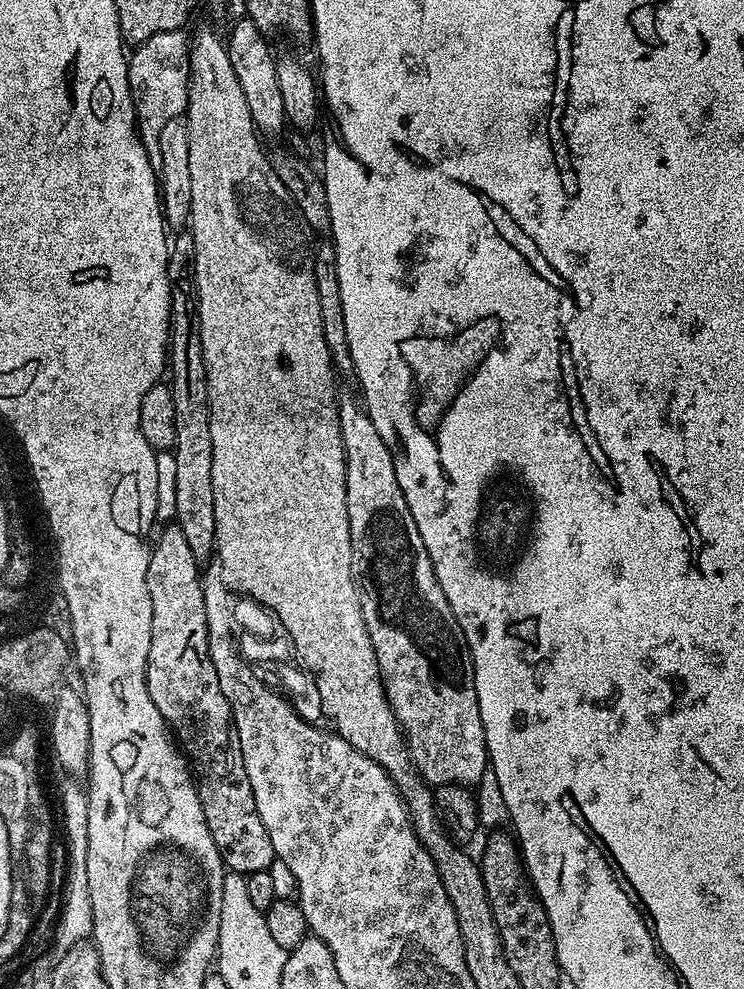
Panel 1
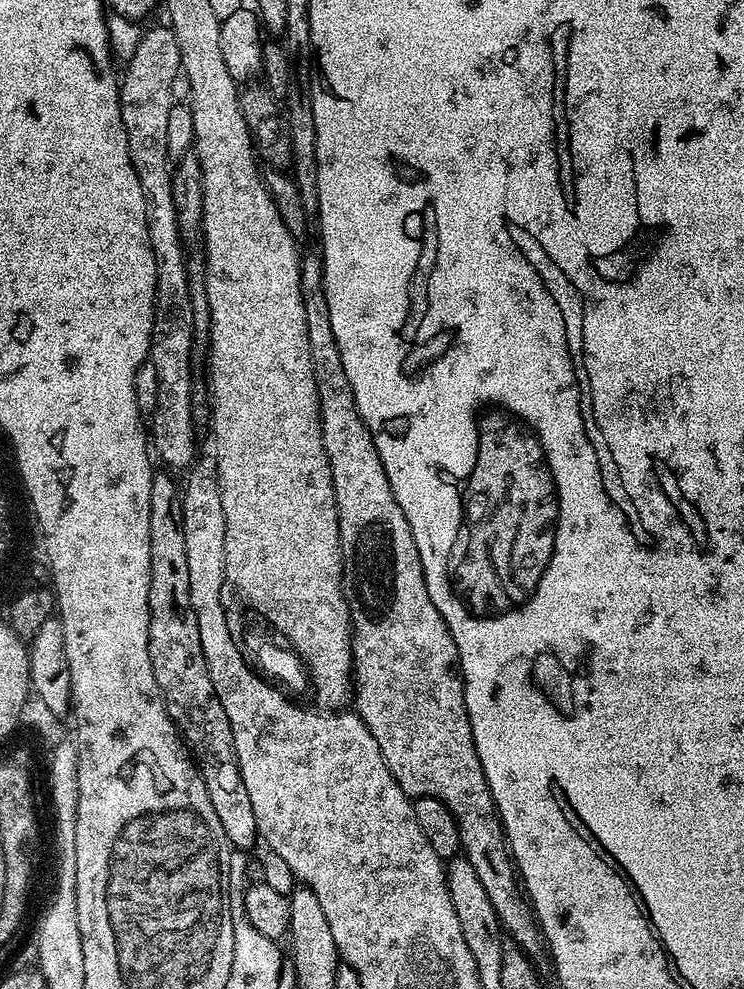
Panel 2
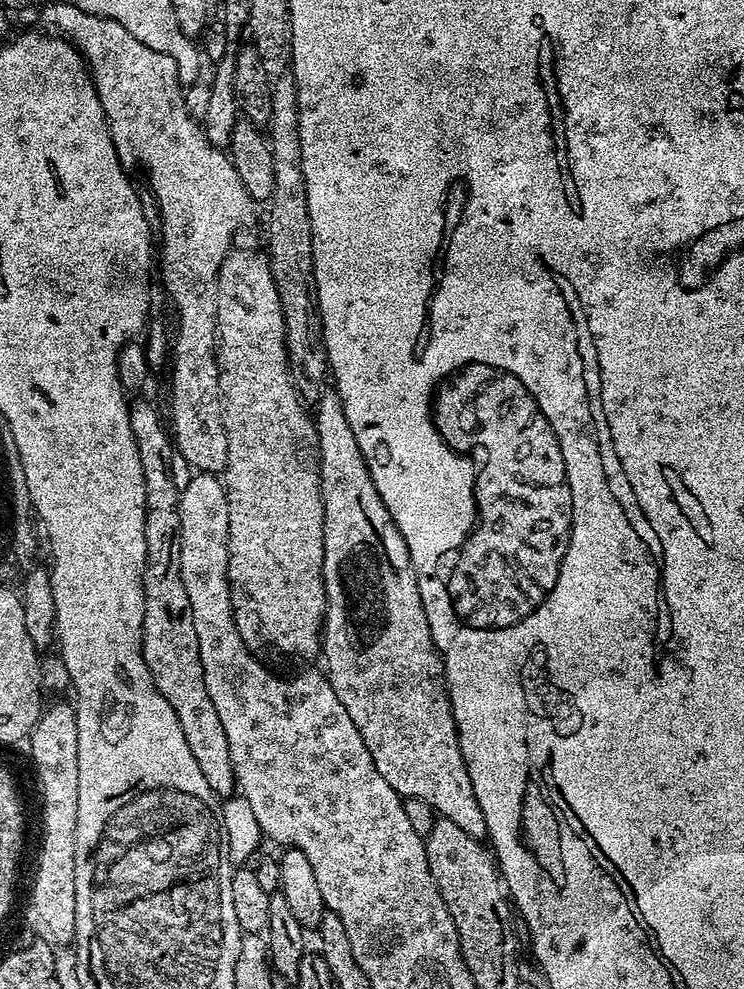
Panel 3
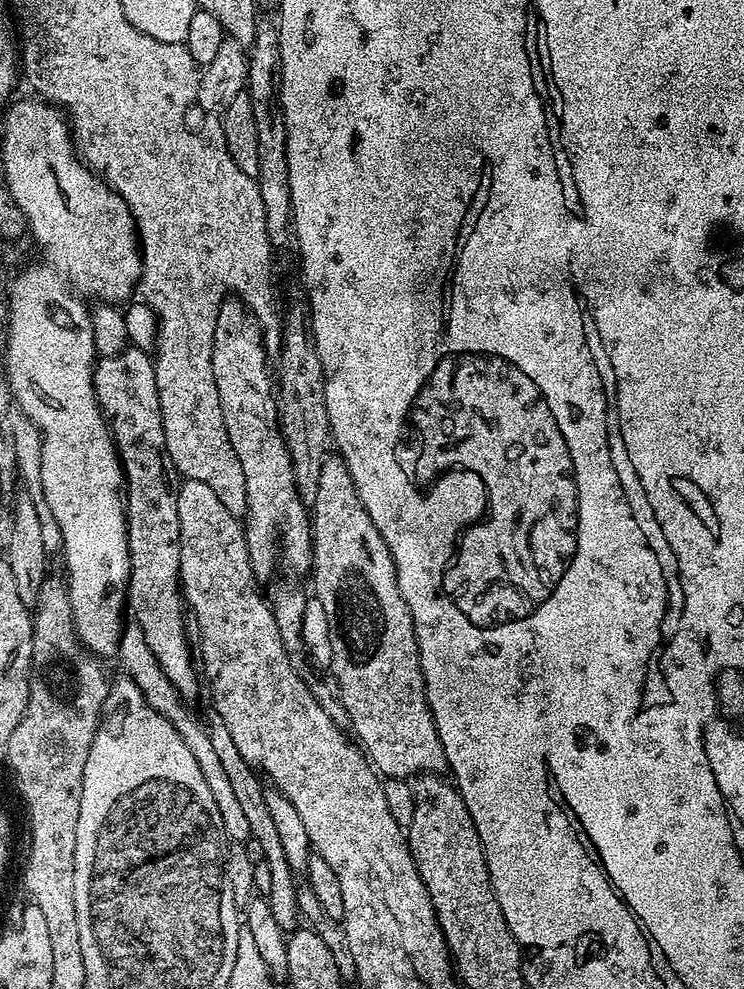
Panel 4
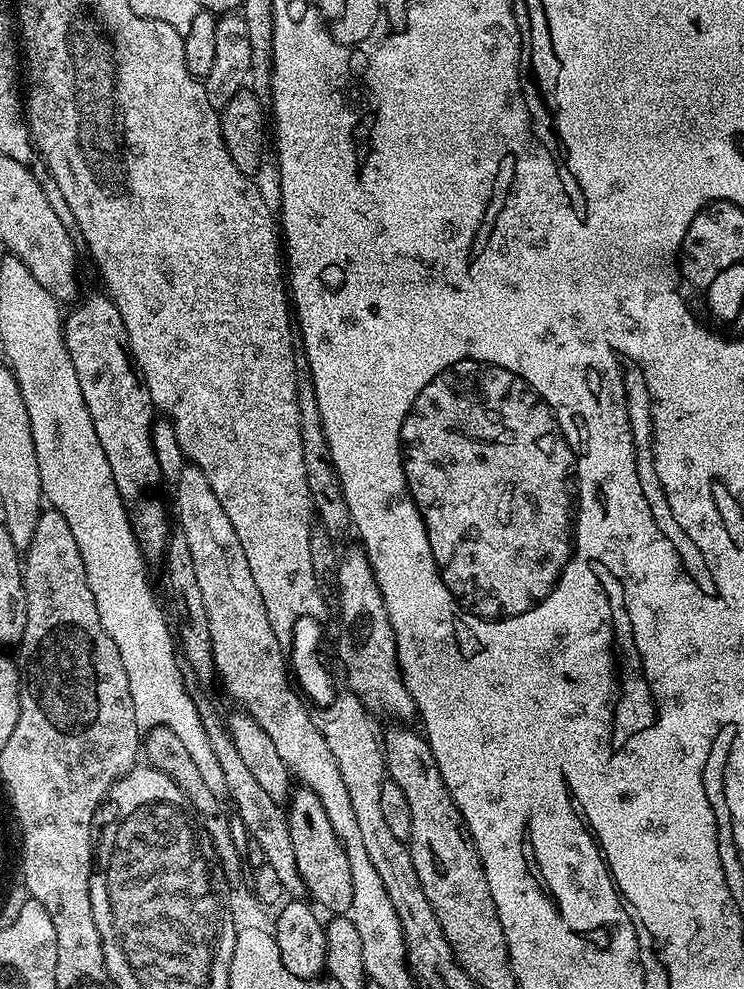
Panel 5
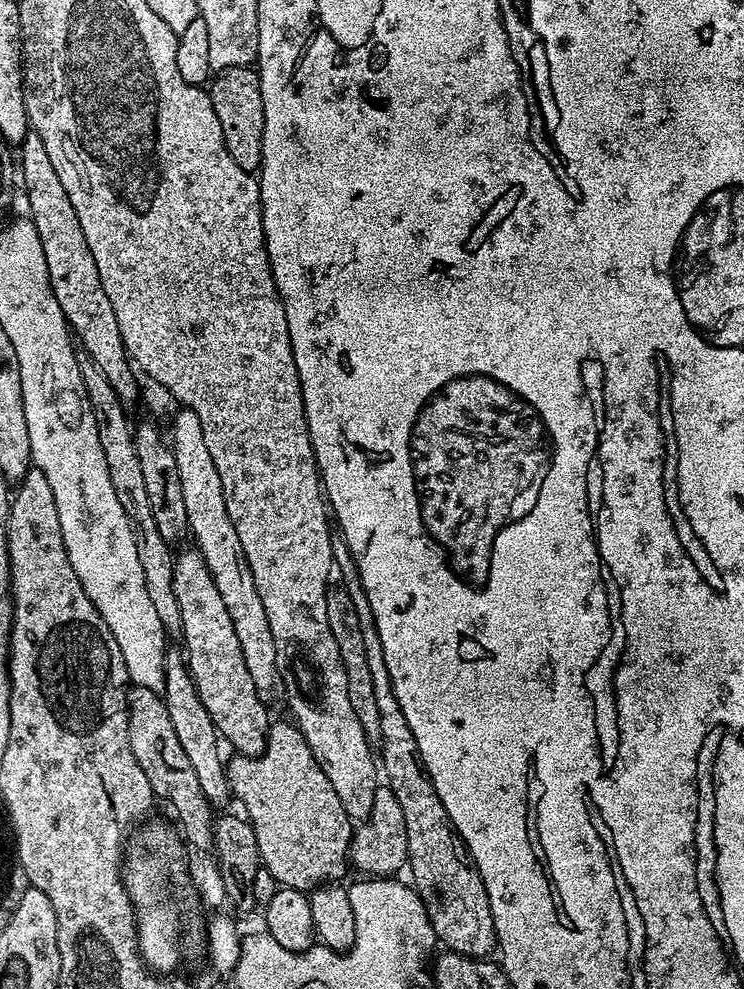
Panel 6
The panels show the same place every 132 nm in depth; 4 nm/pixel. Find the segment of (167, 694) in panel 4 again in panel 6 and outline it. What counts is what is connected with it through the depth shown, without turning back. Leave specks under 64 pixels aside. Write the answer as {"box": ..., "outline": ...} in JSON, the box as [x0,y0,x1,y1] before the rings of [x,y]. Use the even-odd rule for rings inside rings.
{"box":[41,444,166,693],"outline":[[[84,444],[84,448],[44,448],[41,470],[50,482],[54,502],[58,505],[58,522],[62,522],[62,542],[66,542],[70,566],[74,566],[74,574],[78,574],[78,582],[82,582],[86,598],[94,602],[98,614],[102,614],[102,622],[110,626],[110,634],[114,634],[122,650],[129,681],[137,688],[163,693],[166,633],[150,597],[146,595],[146,582],[142,578],[142,565],[138,563],[138,546],[134,542],[132,523],[130,518],[126,518],[126,510],[122,510],[114,494],[102,448],[88,448],[88,444]]]}

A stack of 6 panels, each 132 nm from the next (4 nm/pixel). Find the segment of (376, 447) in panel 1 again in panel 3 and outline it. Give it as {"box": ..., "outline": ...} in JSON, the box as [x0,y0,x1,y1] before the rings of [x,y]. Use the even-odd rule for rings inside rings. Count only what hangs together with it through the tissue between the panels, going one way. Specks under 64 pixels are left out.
{"box":[314,390,487,841],"outline":[[[335,390],[320,393],[319,400],[314,404],[316,433],[320,436],[320,489],[324,503],[324,589],[326,590],[326,610],[324,611],[324,630],[322,633],[322,656],[328,659],[326,675],[330,686],[334,686],[334,694],[338,694],[338,702],[346,706],[346,714],[350,714],[354,726],[358,726],[358,734],[362,734],[362,742],[366,742],[366,750],[370,750],[370,758],[374,758],[374,766],[378,766],[378,774],[394,786],[400,797],[421,798],[445,820],[457,823],[466,834],[475,840],[483,841],[487,837],[486,818],[482,808],[478,806],[474,786],[470,782],[470,774],[466,770],[466,762],[462,758],[462,750],[456,733],[454,714],[448,697],[448,684],[444,680],[444,660],[440,651],[434,646],[434,638],[430,634],[430,622],[426,622],[426,610],[422,606],[422,594],[418,594],[416,571],[410,562],[410,550],[402,538],[396,523],[390,518],[390,510],[382,502],[378,490],[372,481],[370,470],[364,461],[362,450],[358,450],[358,442],[354,442],[354,430],[350,430],[350,422],[346,422],[346,410]]]}

